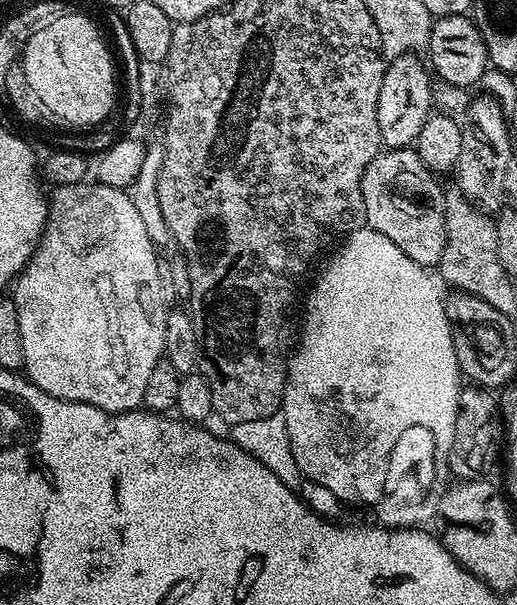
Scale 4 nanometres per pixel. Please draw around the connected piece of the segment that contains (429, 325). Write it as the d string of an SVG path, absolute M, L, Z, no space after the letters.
M372 231L372 232L371 232L371 233L370 233L370 234L359 234L359 235L356 235L356 236L354 236L354 239L353 239L353 241L352 241L352 242L351 242L351 243L349 243L349 246L347 246L347 247L346 247L346 248L345 248L345 251L342 251L342 253L341 253L341 255L339 255L339 256L338 256L338 258L337 258L337 260L334 260L334 263L333 263L333 265L332 265L332 266L331 266L331 267L329 267L329 270L328 270L328 271L325 271L325 276L324 276L324 278L321 278L321 287L317 287L317 295L313 295L313 303L309 303L309 327L307 327L307 328L306 328L306 329L305 329L305 344L302 344L302 350L301 350L301 354L300 354L300 355L298 355L298 357L297 357L297 360L296 360L296 363L293 363L293 367L292 367L292 378L291 378L291 379L290 379L290 380L289 380L289 389L288 389L288 420L289 420L289 429L290 429L290 431L291 431L291 432L292 432L292 438L293 438L293 449L292 449L292 451L291 451L291 453L292 453L292 454L293 454L293 456L294 456L294 457L295 457L295 465L296 465L296 466L297 466L297 468L299 468L299 470L300 470L300 471L301 471L301 473L302 473L302 476L304 476L304 478L305 478L305 479L306 479L306 480L307 480L307 479L308 479L308 478L309 478L309 479L310 479L310 481L311 481L311 482L313 482L313 483L318 483L318 485L319 485L319 486L321 486L321 487L326 487L326 489L327 489L327 490L329 490L329 491L330 491L330 493L331 493L331 494L333 494L333 495L334 495L334 497L335 497L335 498L337 498L337 499L342 499L342 501L343 501L343 502L345 502L345 503L370 503L370 505L371 505L371 506L373 506L373 507L377 507L377 515L378 515L378 517L379 517L379 518L381 518L381 519L378 519L378 520L380 520L380 522L381 522L381 523L382 523L382 524L384 524L384 526L387 526L387 527L392 527L392 528L394 528L394 529L396 529L396 528L399 528L399 527L408 527L408 528L410 528L410 529L413 529L413 528L416 528L416 527L417 527L417 526L418 526L418 525L425 525L425 522L427 522L427 521L428 521L428 519L429 519L429 518L430 518L430 519L431 519L431 520L432 520L432 519L433 519L433 518L434 518L434 516L436 516L436 513L437 513L437 500L438 500L438 498L439 498L439 497L440 497L440 496L442 496L442 495L444 495L444 494L445 494L445 492L446 492L446 490L447 490L447 482L446 482L446 483L445 483L445 479L446 479L446 480L448 480L448 479L449 479L449 478L450 478L450 474L449 474L449 454L450 454L450 453L451 453L451 441L452 441L452 440L453 440L453 438L454 438L454 437L455 437L455 413L456 413L456 412L457 412L457 406L458 406L458 405L459 405L459 397L460 397L460 396L461 396L461 389L462 389L462 386L463 386L463 376L462 376L462 374L461 374L461 371L460 371L460 369L459 369L459 368L458 368L458 367L457 367L457 358L456 358L456 357L455 357L455 349L454 349L454 348L453 348L453 334L452 334L452 333L451 333L451 329L450 329L450 328L449 328L449 318L448 318L448 317L447 317L447 316L445 316L445 304L444 304L444 302L443 302L443 295L440 295L440 293L439 293L439 292L437 292L437 287L438 287L438 284L437 284L437 283L436 283L436 282L435 282L435 279L434 279L434 283L435 283L435 284L433 284L433 279L432 279L432 277L431 277L431 276L429 276L429 275L432 275L432 274L430 274L430 272L429 272L429 271L428 271L428 270L426 270L426 268L423 268L423 267L421 267L421 266L419 266L419 264L418 264L418 263L416 263L416 262L415 262L415 261L411 261L411 257L407 257L407 253L403 253L403 249L399 249L399 245L395 245L395 244L394 244L394 243L392 243L392 242L391 242L391 241L387 241L387 237L383 237L383 233L379 233L379 232L378 232L378 231Z

